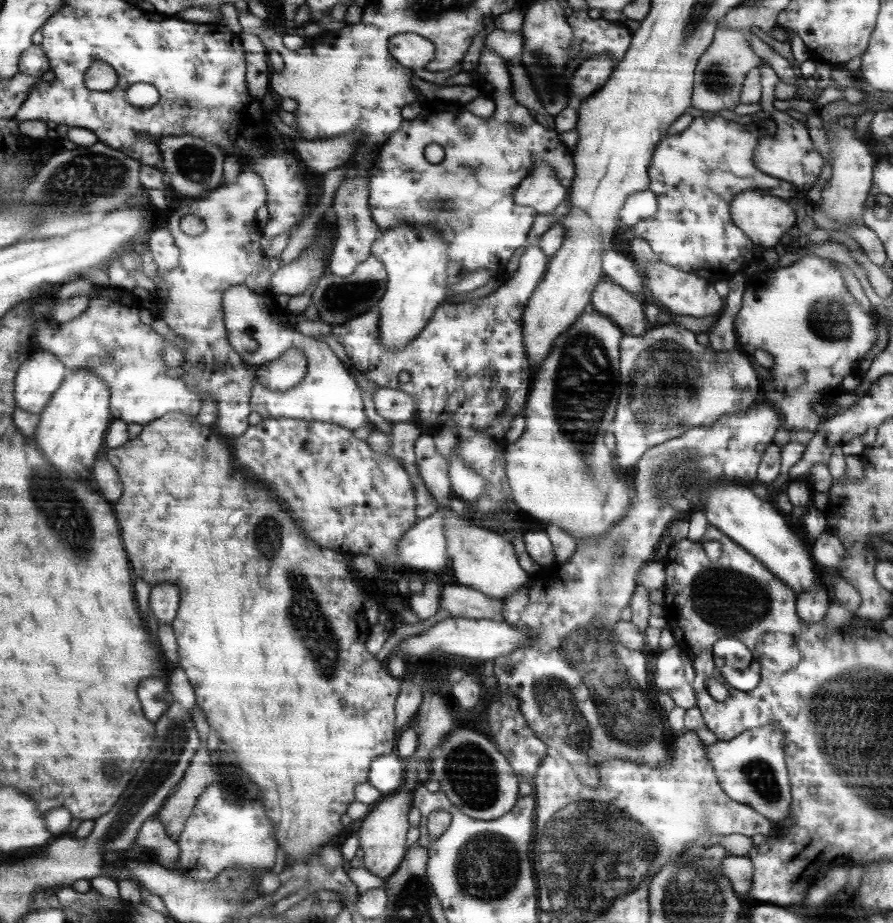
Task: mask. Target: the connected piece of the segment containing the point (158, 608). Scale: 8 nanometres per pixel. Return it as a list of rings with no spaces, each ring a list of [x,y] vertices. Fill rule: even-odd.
[[[158,584],[150,592],[149,608],[152,610],[159,625],[171,625],[177,619],[177,610],[180,606],[180,590],[174,584]]]

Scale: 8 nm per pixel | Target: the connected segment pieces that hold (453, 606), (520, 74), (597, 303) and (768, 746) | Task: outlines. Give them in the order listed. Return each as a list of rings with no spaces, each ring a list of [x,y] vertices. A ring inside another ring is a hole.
[[[454,584],[441,588],[441,602],[438,610],[448,611],[452,618],[468,618],[473,620],[500,620],[503,618],[502,599],[495,600],[474,590]]]
[[[514,58],[508,63],[510,74],[513,73],[514,81],[511,81],[512,92],[515,100],[521,106],[526,107],[529,111],[543,114],[542,102],[536,92],[528,72],[521,64],[520,58]]]
[[[603,278],[597,284],[592,303],[594,310],[615,321],[626,335],[642,336],[646,333],[646,326],[650,326],[645,306],[634,298],[634,293],[624,290],[609,278]]]
[[[772,723],[744,731],[729,741],[716,741],[705,746],[705,753],[730,799],[750,805],[750,808],[769,817],[771,821],[778,821],[788,818],[793,802],[793,786],[789,769],[786,768],[784,744],[780,725]]]

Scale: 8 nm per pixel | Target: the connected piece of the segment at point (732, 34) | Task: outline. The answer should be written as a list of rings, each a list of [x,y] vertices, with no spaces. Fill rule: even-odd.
[[[729,26],[718,28],[713,42],[701,56],[697,64],[694,80],[693,106],[705,113],[718,113],[721,110],[737,108],[740,103],[742,83],[752,68],[761,64],[762,58],[757,55],[753,45],[749,44],[750,36],[746,36],[745,28],[734,29]]]

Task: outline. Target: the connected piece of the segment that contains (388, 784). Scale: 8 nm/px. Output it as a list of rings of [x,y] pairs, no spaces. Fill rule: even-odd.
[[[395,754],[376,756],[368,772],[368,782],[385,795],[394,794],[404,783],[404,762]]]

